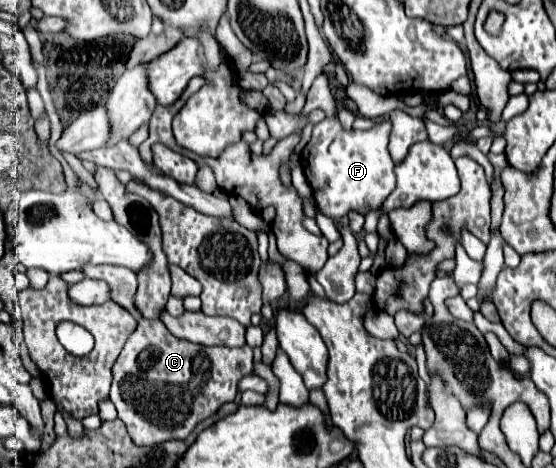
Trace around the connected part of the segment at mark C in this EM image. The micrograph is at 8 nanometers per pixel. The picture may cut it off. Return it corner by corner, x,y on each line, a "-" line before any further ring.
144,320
138,322
136,332
128,338
124,350
120,352
114,368
114,380
110,388
110,400
118,410
118,418
126,424
130,438
140,446
152,446
166,440
184,440
188,438
196,424
216,414
216,410
236,396
236,384
242,376
252,374
252,348
206,348
192,342
174,338
162,322

